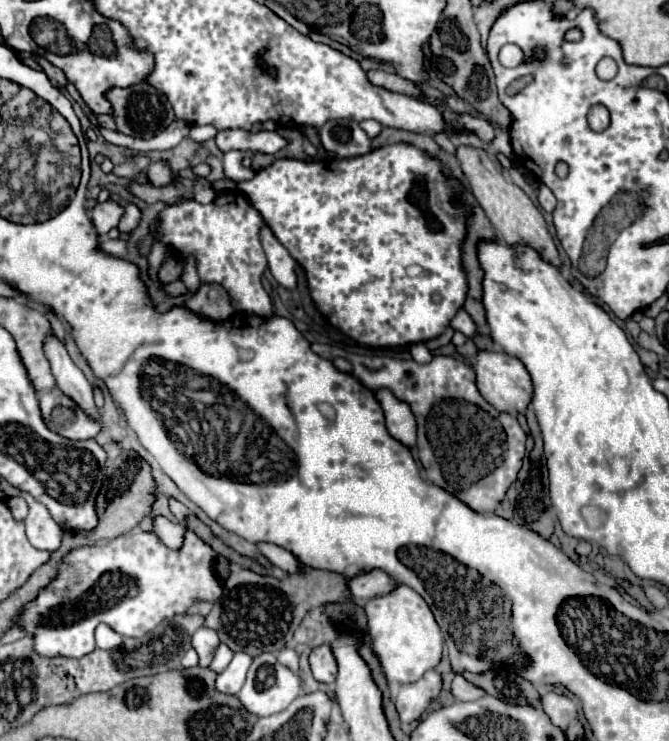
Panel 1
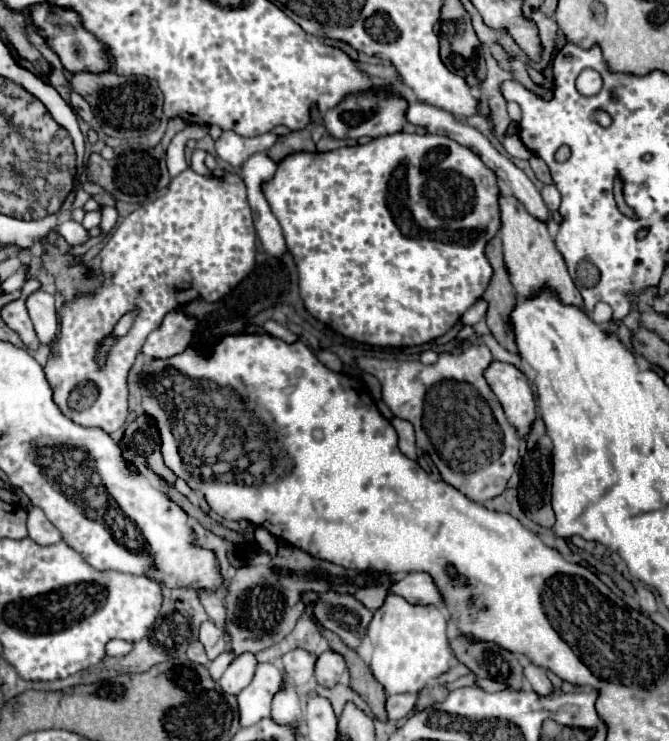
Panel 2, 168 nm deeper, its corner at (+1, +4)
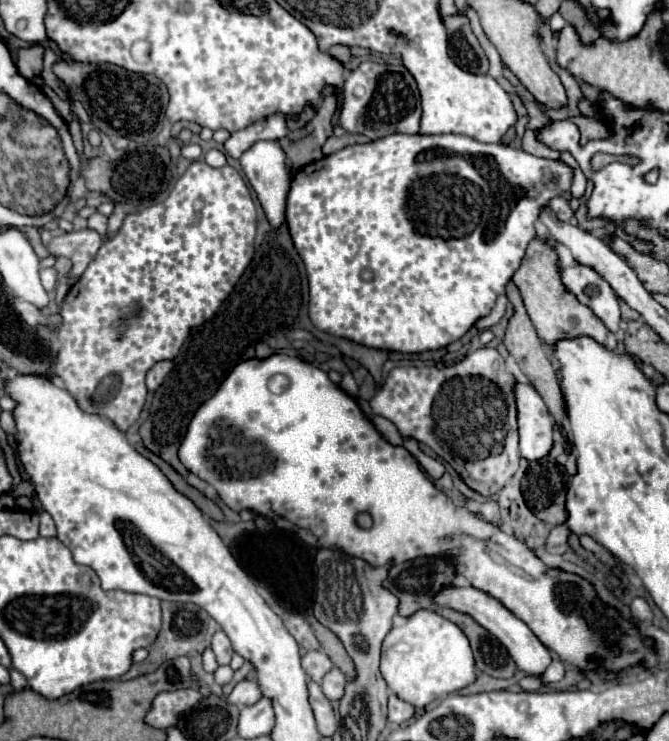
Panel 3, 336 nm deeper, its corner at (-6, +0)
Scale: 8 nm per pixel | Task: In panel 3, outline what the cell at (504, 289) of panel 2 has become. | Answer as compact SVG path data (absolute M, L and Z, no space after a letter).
M513 281L507 283L507 291L505 291L505 293L507 293L507 299L509 299L509 303L513 305L513 311L515 311L515 313L513 313L513 317L511 317L509 323L507 323L503 343L505 343L507 351L509 351L509 353L515 357L515 361L519 363L521 371L527 375L527 379L535 385L535 389L537 389L539 395L543 397L545 405L549 407L549 411L551 411L551 415L553 415L553 419L555 419L557 423L563 423L565 407L563 407L563 397L561 397L561 391L559 391L557 371L555 371L555 367L553 367L553 363L551 363L551 357L547 355L547 351L545 351L545 347L543 347L543 341L539 339L539 335L537 335L537 331L535 331L535 327L533 327L533 323L531 323L531 319L529 319L525 307L523 307L519 289L515 287Z

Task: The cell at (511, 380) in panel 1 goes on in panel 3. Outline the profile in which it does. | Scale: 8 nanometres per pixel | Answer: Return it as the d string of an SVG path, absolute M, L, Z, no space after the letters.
M515 383L521 457L533 461L549 453L553 445L553 417L533 385Z

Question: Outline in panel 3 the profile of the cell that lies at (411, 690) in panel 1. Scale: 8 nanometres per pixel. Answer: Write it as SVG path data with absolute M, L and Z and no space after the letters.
M389 697L389 721L393 723L405 723L415 715L415 707L407 701L401 701L399 697Z

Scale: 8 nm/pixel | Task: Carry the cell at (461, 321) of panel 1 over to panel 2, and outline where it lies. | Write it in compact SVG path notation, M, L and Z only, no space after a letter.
M480 299L476 305L472 305L464 315L462 315L462 323L464 325L476 325L480 319L484 319L488 311L488 303L484 299Z

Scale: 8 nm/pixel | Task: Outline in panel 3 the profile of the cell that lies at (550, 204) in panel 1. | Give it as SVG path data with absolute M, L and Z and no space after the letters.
M555 197L549 201L551 209L555 211L555 215L561 219L561 221L571 221L573 219L573 209L569 207L569 203L563 199L563 197Z

